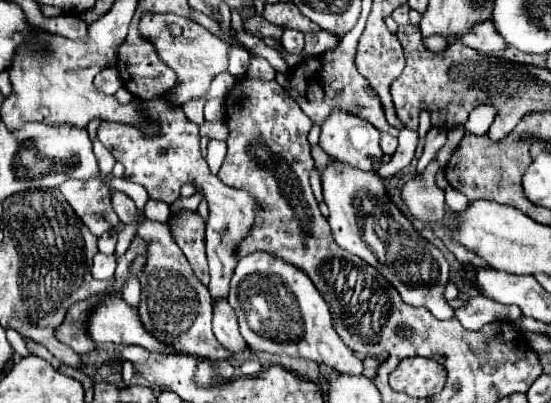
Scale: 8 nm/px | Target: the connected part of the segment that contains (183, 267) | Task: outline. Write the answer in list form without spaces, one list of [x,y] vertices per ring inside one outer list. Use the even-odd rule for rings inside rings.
[[[113,190],[111,202],[113,202],[113,210],[121,218],[121,222],[137,224],[137,236],[147,242],[147,266],[145,266],[143,278],[141,278],[141,306],[139,306],[139,318],[141,318],[145,330],[149,330],[151,336],[155,336],[159,342],[175,346],[177,354],[209,358],[209,360],[229,358],[231,354],[227,354],[227,350],[223,350],[223,346],[219,346],[219,342],[211,330],[213,308],[211,308],[209,290],[193,274],[185,254],[171,238],[169,226],[149,220],[149,218],[137,222],[139,208],[123,192]]]

